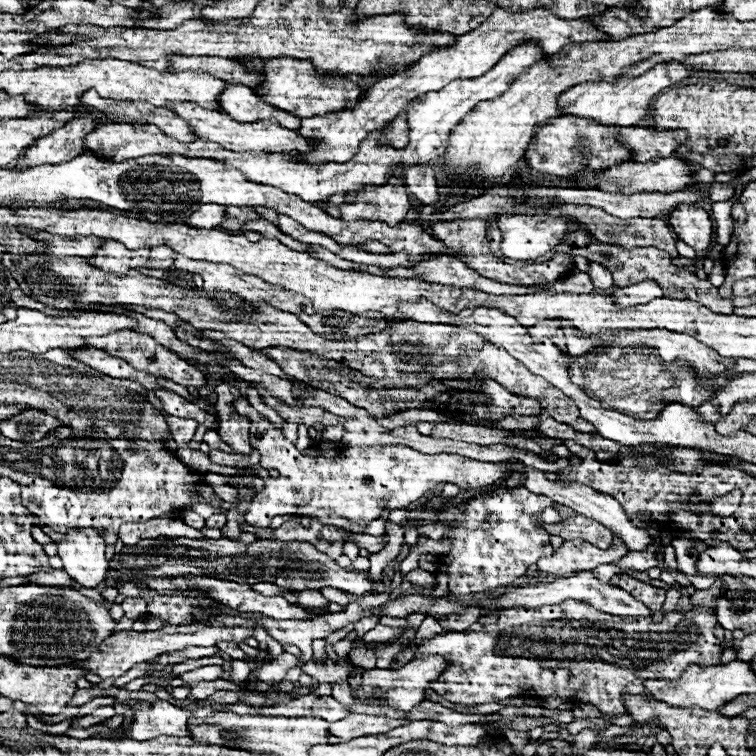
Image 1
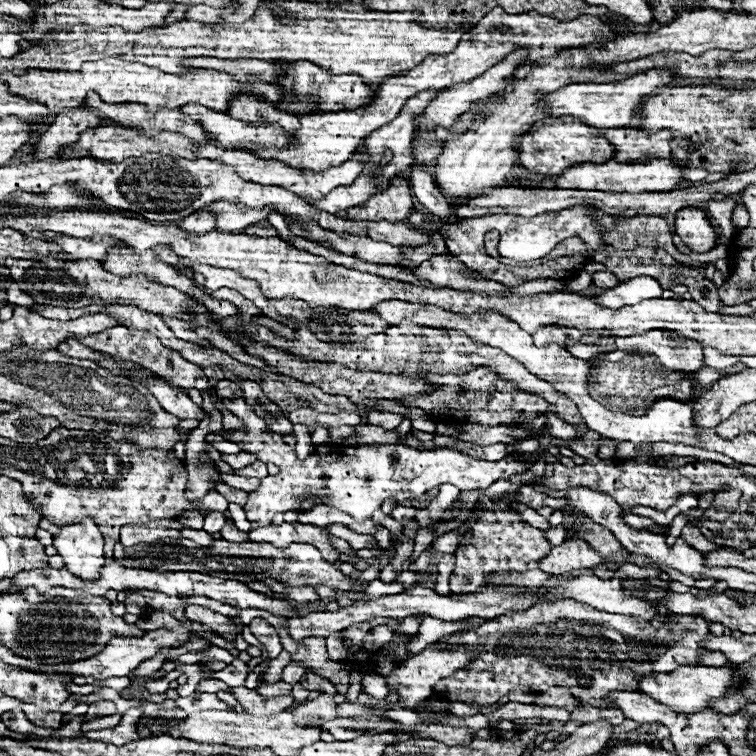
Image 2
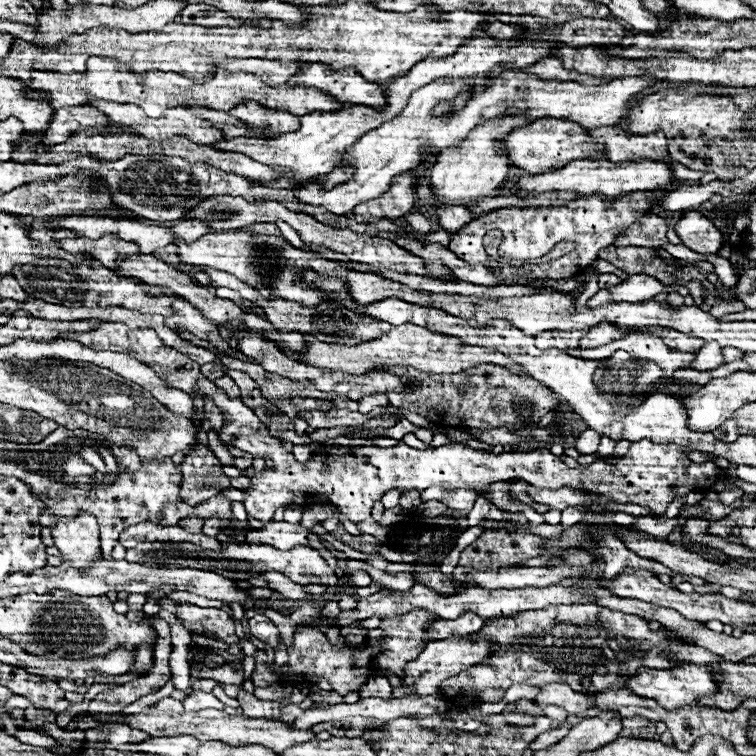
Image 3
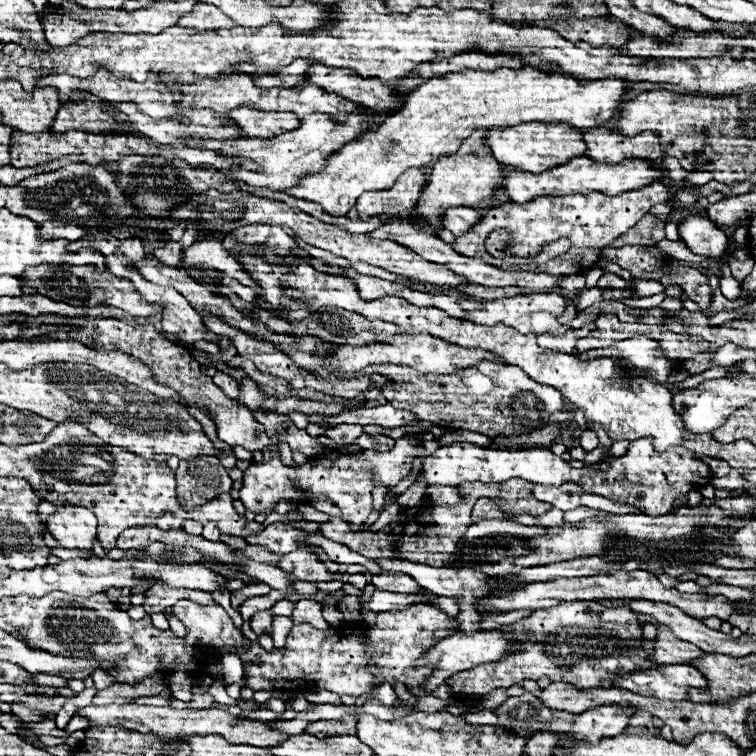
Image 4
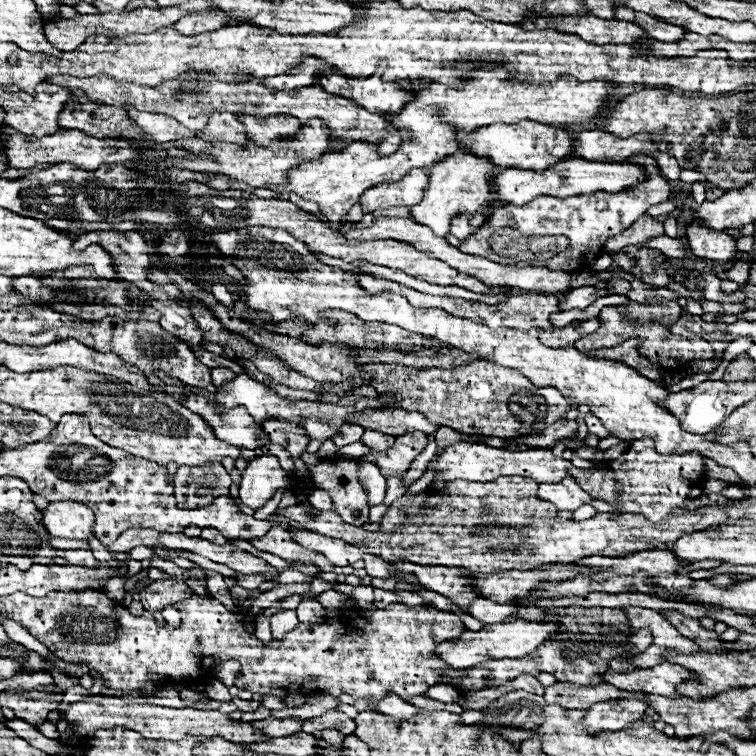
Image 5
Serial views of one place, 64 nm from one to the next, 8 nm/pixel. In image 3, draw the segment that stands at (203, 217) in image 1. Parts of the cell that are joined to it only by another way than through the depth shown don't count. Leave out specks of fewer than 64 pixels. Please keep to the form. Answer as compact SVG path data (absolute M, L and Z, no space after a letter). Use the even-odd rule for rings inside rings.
M184 218L184 220L178 220L172 230L178 232L178 236L184 240L184 242L194 242L198 240L200 236L208 234L210 232L210 226L206 220L198 220L198 218Z

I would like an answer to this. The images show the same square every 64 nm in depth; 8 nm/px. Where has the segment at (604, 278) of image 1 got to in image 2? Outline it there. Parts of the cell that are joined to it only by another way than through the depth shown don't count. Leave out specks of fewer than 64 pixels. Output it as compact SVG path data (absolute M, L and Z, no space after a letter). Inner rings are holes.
M598 270L598 272L592 274L592 278L594 278L594 286L604 288L604 290L618 286L618 280L616 280L616 278L612 276L612 272L608 272L608 270Z

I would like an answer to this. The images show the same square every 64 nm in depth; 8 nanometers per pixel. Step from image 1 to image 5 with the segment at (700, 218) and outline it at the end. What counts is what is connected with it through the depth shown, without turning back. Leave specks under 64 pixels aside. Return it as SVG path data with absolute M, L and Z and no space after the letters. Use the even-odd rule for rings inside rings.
M690 222L686 226L686 238L690 250L700 258L728 262L736 256L736 240L726 232L706 228L704 222Z

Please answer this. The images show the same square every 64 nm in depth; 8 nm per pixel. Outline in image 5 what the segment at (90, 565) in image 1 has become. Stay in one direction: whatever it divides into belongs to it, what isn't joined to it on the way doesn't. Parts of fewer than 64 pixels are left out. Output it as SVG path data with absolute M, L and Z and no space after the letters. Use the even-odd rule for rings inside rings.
M50 502L42 512L44 526L52 536L68 540L90 540L94 526L94 512L80 502Z

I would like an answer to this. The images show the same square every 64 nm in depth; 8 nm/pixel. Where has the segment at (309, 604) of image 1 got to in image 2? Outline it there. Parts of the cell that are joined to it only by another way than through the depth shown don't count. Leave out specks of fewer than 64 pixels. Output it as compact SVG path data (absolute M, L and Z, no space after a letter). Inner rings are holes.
M286 588L286 590L288 590L288 598L290 598L290 600L302 602L302 604L318 602L318 600L320 600L320 596L316 594L314 588Z

